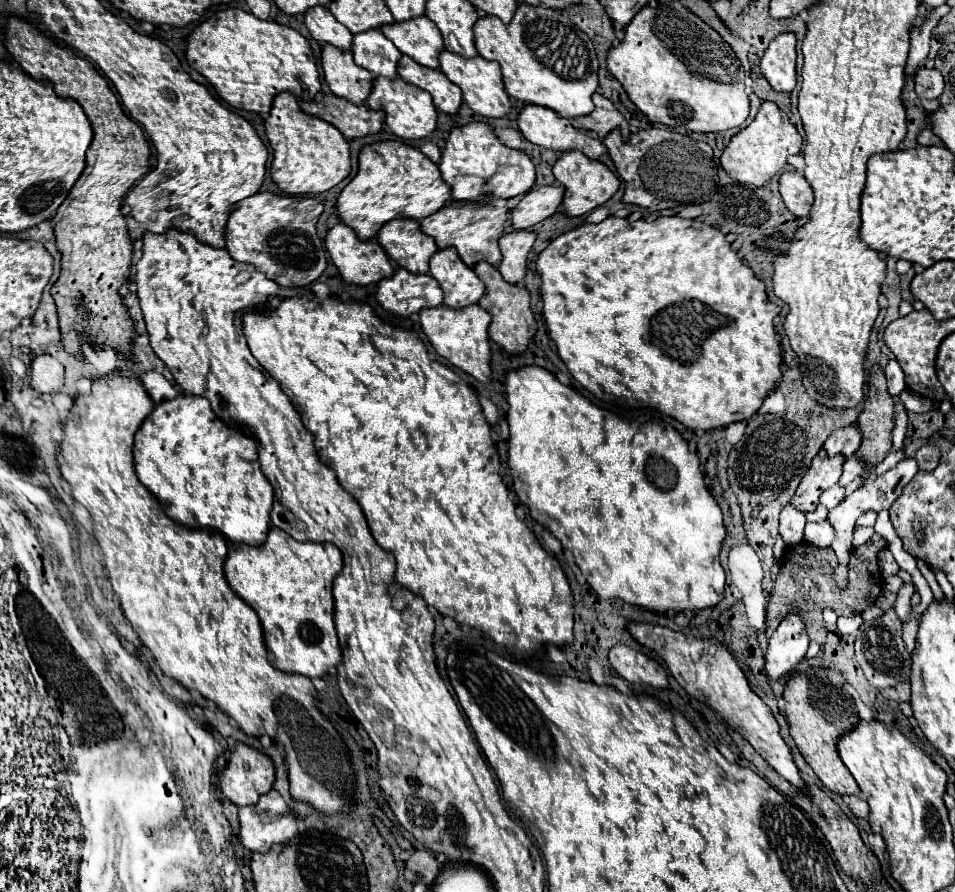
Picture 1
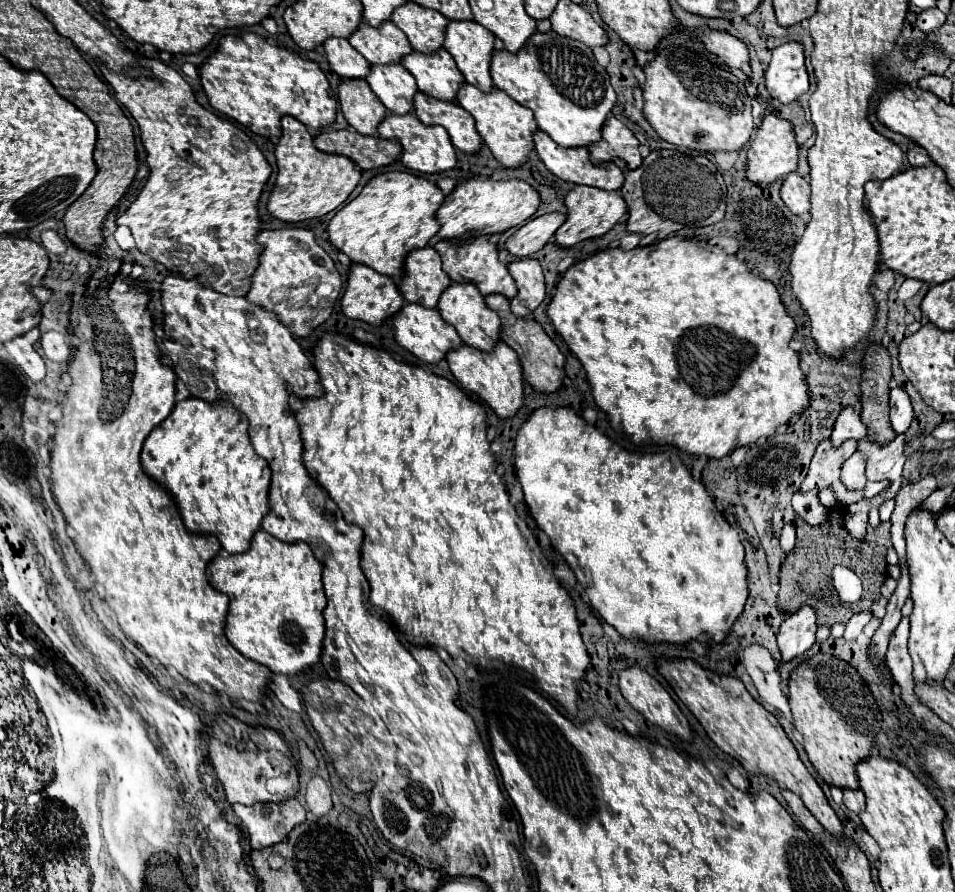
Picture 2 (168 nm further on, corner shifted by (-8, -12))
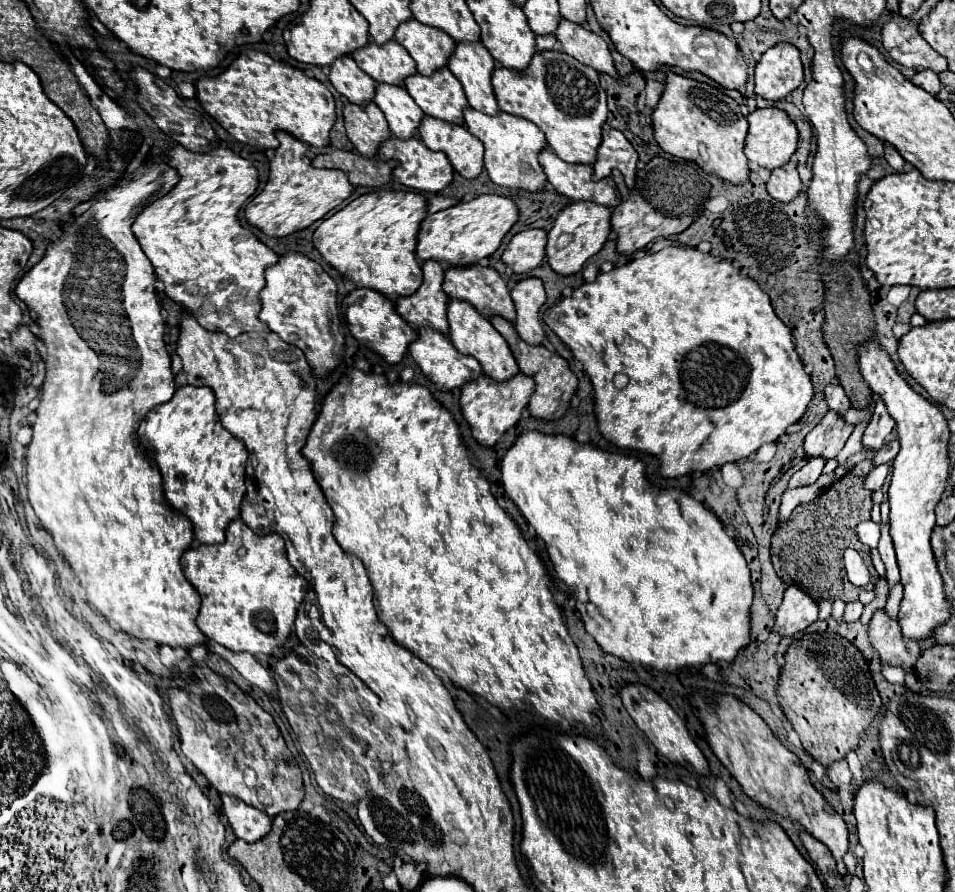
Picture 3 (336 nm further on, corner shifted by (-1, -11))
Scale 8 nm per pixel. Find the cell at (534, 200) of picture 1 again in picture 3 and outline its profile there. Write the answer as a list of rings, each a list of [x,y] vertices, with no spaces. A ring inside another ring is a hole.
[[[543,228],[521,230],[509,240],[501,258],[507,266],[511,266],[513,272],[527,274],[531,268],[537,268],[543,262],[545,242],[547,232]]]

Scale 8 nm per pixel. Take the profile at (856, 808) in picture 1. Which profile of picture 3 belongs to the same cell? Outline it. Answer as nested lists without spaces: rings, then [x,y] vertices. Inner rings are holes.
[[[841,760],[839,764],[831,764],[827,774],[829,774],[829,780],[833,782],[835,788],[843,788],[843,786],[851,784],[851,772],[849,772],[849,766],[845,760]]]

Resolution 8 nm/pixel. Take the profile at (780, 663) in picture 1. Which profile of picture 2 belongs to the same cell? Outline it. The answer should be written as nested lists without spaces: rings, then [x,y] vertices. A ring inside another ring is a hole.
[[[800,607],[792,613],[778,631],[778,647],[782,661],[790,661],[796,655],[806,653],[816,641],[816,613],[812,607]]]

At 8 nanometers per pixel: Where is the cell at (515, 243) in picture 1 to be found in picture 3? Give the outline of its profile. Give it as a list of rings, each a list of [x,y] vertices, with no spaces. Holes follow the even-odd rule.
[[[535,276],[521,278],[511,290],[511,296],[517,308],[517,318],[513,322],[517,334],[529,344],[541,344],[545,336],[539,324],[539,312],[541,312],[541,306],[545,304],[543,282]]]

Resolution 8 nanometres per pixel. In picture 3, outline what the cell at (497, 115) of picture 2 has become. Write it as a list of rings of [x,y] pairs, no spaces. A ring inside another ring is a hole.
[[[465,108],[463,110],[463,120],[467,130],[477,136],[483,146],[485,146],[485,168],[489,172],[489,178],[507,188],[525,188],[525,190],[543,190],[545,186],[545,172],[537,160],[539,152],[547,148],[543,132],[519,116],[511,116],[507,112],[497,112],[497,116],[487,116],[475,108]]]

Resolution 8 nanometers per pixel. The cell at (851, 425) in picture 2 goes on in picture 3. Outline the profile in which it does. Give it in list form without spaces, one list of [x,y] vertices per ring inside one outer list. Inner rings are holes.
[[[829,384],[825,388],[825,398],[829,404],[829,410],[837,412],[841,418],[845,416],[845,412],[851,408],[851,400],[849,396],[843,392],[843,388],[839,384]]]

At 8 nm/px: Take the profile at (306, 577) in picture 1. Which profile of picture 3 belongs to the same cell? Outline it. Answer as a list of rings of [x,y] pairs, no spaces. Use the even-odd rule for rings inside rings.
[[[243,520],[231,522],[227,528],[227,540],[221,546],[197,546],[191,548],[187,554],[183,554],[183,572],[187,580],[195,586],[195,590],[201,594],[203,604],[197,616],[199,630],[211,638],[213,642],[233,650],[233,652],[249,652],[253,656],[273,656],[277,650],[281,650],[287,640],[291,638],[299,606],[303,604],[303,598],[307,596],[307,580],[295,572],[295,568],[287,560],[285,540],[277,534],[259,536],[243,524]],[[239,548],[245,548],[245,554],[239,556]]]

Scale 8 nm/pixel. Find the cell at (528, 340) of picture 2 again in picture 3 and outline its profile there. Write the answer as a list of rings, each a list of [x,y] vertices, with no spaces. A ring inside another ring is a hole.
[[[491,316],[491,324],[501,332],[501,336],[507,340],[517,364],[519,364],[519,370],[523,370],[527,376],[533,376],[537,388],[529,400],[529,412],[535,416],[535,418],[543,418],[543,420],[559,420],[567,408],[569,408],[569,400],[577,388],[577,376],[571,372],[569,364],[565,358],[561,358],[559,354],[547,350],[545,346],[531,346],[527,344],[513,328],[511,322],[507,322],[505,318],[501,316]]]

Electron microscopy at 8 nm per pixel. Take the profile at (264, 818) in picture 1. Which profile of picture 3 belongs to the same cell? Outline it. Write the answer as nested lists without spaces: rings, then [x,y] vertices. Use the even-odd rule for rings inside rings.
[[[221,796],[221,800],[223,812],[229,818],[229,824],[237,838],[253,844],[271,832],[273,816],[269,816],[265,810],[249,806],[233,796]]]

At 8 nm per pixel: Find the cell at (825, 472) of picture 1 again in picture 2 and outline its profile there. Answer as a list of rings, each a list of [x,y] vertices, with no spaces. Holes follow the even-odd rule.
[[[830,439],[820,441],[812,457],[808,475],[802,483],[802,491],[832,487],[836,493],[836,501],[844,505],[852,505],[864,499],[864,491],[848,491],[840,481],[840,467],[854,451],[856,451],[856,441],[844,441],[840,447],[834,447]]]

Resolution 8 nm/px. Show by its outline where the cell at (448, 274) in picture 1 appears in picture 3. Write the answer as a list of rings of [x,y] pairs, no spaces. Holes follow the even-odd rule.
[[[451,298],[447,302],[447,322],[449,322],[449,340],[453,342],[453,346],[463,354],[475,356],[485,374],[489,374],[495,380],[507,380],[511,374],[515,374],[519,370],[505,338],[469,302]]]

